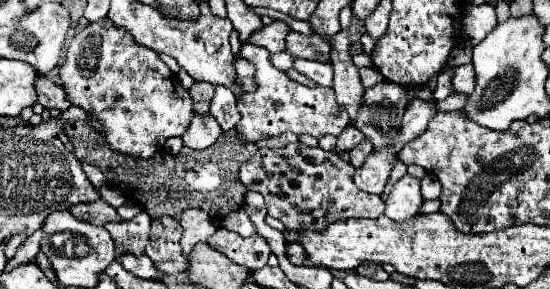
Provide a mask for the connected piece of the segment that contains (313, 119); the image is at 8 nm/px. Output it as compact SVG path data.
M244 43L240 47L238 57L252 61L258 69L258 77L256 77L258 89L254 93L244 93L238 99L238 111L242 119L238 121L236 131L242 135L244 141L256 143L264 135L282 135L288 129L294 131L296 135L308 133L312 137L322 137L326 133L338 135L350 123L346 109L342 109L342 105L336 103L332 87L306 87L288 79L284 71L276 69L270 63L268 59L270 53L252 43Z

